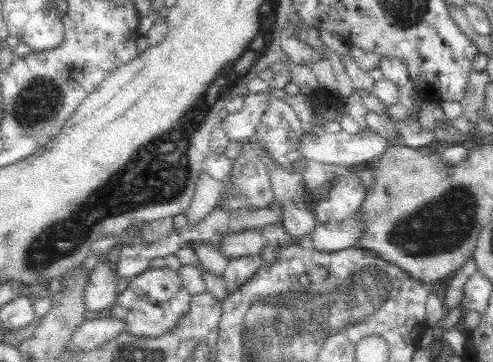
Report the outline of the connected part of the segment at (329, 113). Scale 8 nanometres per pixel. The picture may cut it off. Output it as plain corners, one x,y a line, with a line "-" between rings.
318,87
316,92
307,95
307,98
311,100
317,124
328,121
340,123
341,117
345,115
345,98
339,92

